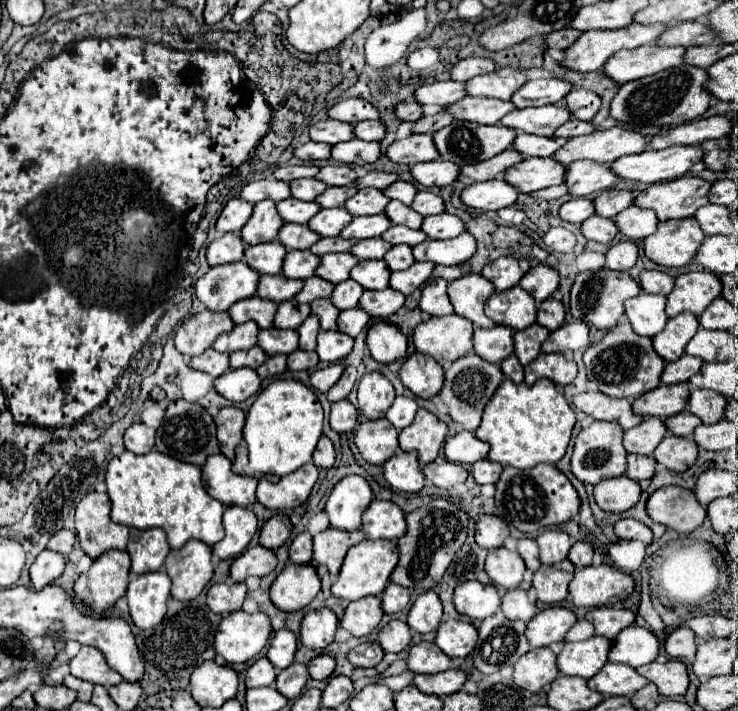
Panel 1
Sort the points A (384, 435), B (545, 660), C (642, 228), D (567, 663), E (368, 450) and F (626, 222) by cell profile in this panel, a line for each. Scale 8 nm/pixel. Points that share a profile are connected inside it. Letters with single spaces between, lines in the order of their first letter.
A E
B
C F
D

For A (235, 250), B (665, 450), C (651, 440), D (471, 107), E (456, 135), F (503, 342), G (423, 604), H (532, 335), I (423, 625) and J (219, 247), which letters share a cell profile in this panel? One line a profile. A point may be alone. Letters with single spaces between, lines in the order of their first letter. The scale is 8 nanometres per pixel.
A J
B
C
D
E
F
G I
H

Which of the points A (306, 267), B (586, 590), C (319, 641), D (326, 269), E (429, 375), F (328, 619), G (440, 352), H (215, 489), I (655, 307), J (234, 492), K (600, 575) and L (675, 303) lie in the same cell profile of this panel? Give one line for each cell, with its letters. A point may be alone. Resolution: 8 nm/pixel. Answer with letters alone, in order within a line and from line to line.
A
B K
C F
D
E
G
H J
I
L

